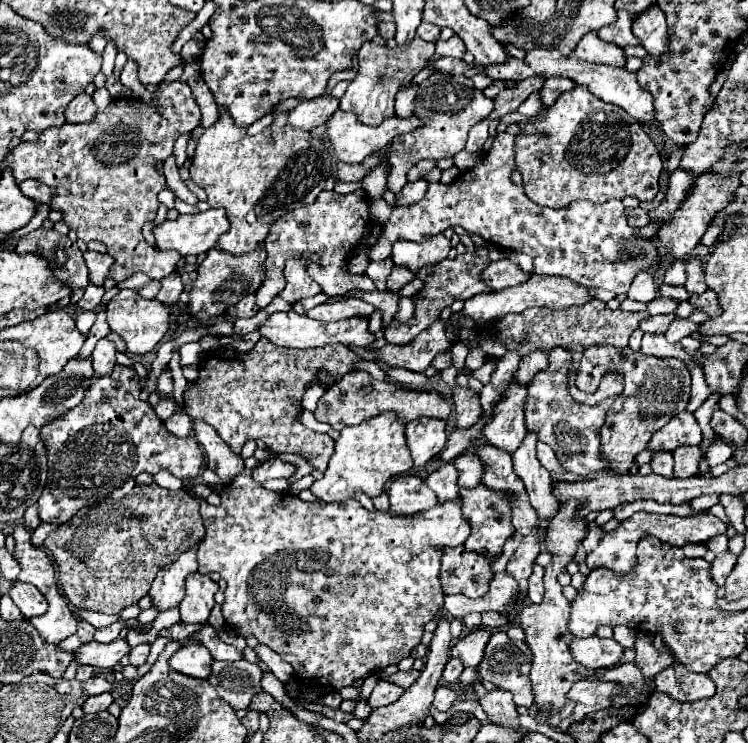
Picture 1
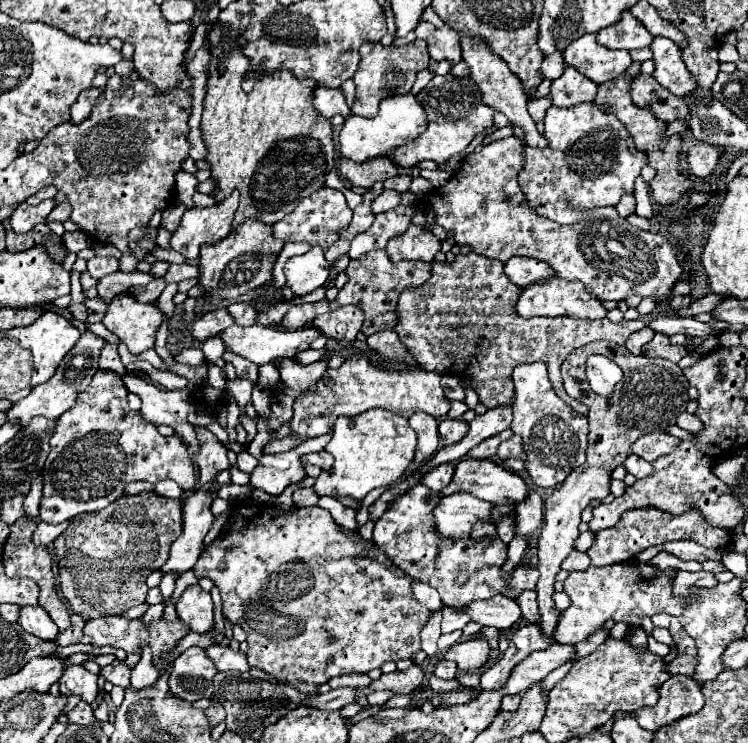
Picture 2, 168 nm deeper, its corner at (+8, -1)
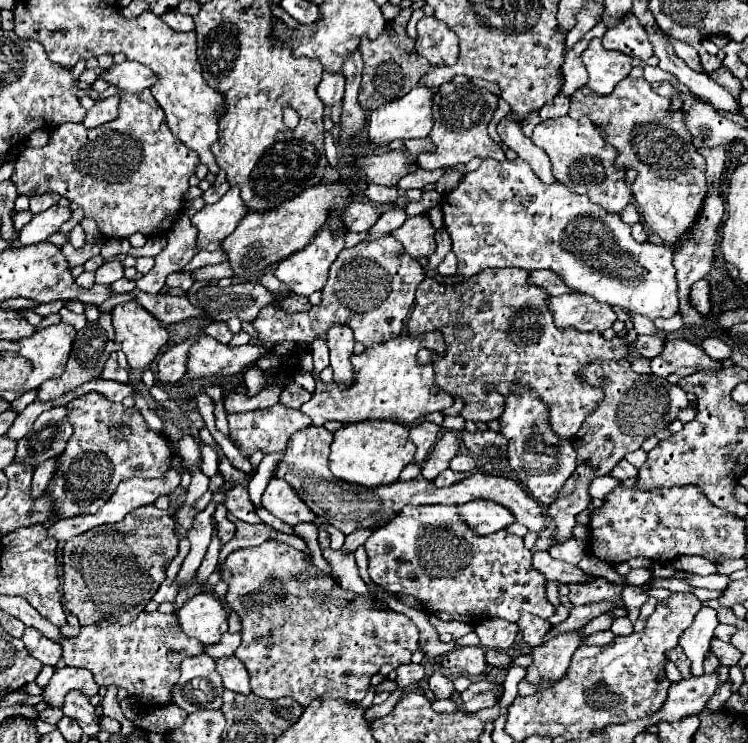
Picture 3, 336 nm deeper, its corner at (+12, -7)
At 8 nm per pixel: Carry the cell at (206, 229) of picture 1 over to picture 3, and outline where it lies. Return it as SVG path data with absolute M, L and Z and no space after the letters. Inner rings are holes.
M232 186L216 204L202 208L192 216L192 224L198 228L200 250L220 250L222 242L238 226L240 218L248 214L246 204L240 198L240 188Z

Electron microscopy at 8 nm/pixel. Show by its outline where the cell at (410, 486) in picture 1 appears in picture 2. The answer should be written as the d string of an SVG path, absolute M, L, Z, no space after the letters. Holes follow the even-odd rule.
M424 484L408 488L396 496L388 504L388 510L378 518L372 540L406 574L436 588L448 606L464 606L466 602L492 598L500 592L510 598L518 598L522 590L534 590L538 580L536 568L520 564L510 578L504 578L500 566L504 564L508 546L498 536L486 538L484 542L472 542L470 538L460 542L444 542L444 538L440 538L432 526L432 510L438 502L440 496L432 494L432 490L428 490Z

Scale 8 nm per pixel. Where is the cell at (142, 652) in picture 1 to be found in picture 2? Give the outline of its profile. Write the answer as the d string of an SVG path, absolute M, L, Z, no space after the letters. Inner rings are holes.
M114 660L112 664L104 666L104 668L100 670L100 674L102 674L106 680L110 680L112 684L116 684L116 686L126 688L126 686L130 684L130 666L128 666L124 660Z

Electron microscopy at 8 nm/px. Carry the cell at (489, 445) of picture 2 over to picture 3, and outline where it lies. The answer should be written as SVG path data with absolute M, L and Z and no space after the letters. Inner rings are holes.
M454 456L450 460L450 468L458 472L472 472L476 470L476 460L472 456Z

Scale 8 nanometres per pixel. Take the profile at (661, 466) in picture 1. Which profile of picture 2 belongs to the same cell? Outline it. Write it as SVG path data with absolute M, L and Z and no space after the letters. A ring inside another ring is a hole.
M630 454L628 460L624 462L624 466L626 466L626 470L628 470L630 474L634 474L636 478L648 478L648 476L654 472L654 470L652 470L652 462L646 462L646 460L638 458L636 454Z

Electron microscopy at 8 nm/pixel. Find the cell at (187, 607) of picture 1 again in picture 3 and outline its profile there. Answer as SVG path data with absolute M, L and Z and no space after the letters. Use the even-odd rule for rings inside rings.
M204 592L190 598L178 612L180 626L186 636L202 644L218 644L220 636L228 630L228 614L224 604L214 594Z

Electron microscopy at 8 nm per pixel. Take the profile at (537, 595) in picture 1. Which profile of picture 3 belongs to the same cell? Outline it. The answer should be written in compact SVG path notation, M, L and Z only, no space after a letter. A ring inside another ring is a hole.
M528 612L524 616L520 616L518 620L518 626L520 626L520 632L522 632L522 638L524 642L530 646L530 648L536 648L544 642L544 636L550 632L552 624L548 620L540 620L538 616L530 616Z

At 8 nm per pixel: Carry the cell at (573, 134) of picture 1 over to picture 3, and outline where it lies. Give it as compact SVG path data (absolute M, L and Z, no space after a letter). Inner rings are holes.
M570 116L544 120L534 128L532 140L548 154L554 178L572 192L588 196L590 202L600 204L604 210L614 214L620 214L632 202L632 192L624 182L626 172L616 170L614 166L616 150L604 142L598 128L586 116L580 120L572 120Z

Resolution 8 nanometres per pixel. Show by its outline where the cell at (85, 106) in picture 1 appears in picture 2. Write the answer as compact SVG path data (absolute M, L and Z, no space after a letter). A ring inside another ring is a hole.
M88 88L80 94L80 98L76 98L76 102L70 106L70 116L72 116L72 122L74 124L80 124L84 118L88 118L96 98L100 96L100 88Z

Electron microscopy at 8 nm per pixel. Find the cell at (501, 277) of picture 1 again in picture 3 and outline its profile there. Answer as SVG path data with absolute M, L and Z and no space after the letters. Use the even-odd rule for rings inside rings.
M540 270L540 272L530 272L530 282L536 286L542 286L544 290L548 290L550 296L562 296L562 294L570 294L570 292L578 292L574 288L570 288L568 284L564 284L564 280L560 276L556 276L554 272L548 270Z

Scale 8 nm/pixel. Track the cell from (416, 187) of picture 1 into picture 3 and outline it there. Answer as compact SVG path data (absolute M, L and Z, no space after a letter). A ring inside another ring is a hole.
M354 202L348 208L344 208L340 212L342 224L350 230L350 232L366 232L374 226L374 222L378 220L380 210L368 202Z

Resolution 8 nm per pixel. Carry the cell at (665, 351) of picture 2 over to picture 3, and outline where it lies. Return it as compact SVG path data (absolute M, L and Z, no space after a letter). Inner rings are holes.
M668 340L664 352L652 358L652 374L658 378L668 378L682 366L692 366L696 370L720 370L722 362L712 360L700 346L688 340Z

